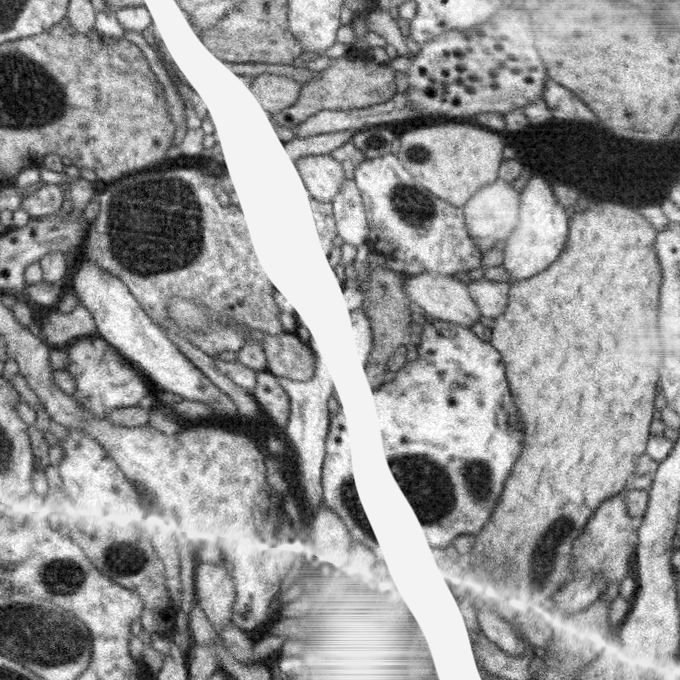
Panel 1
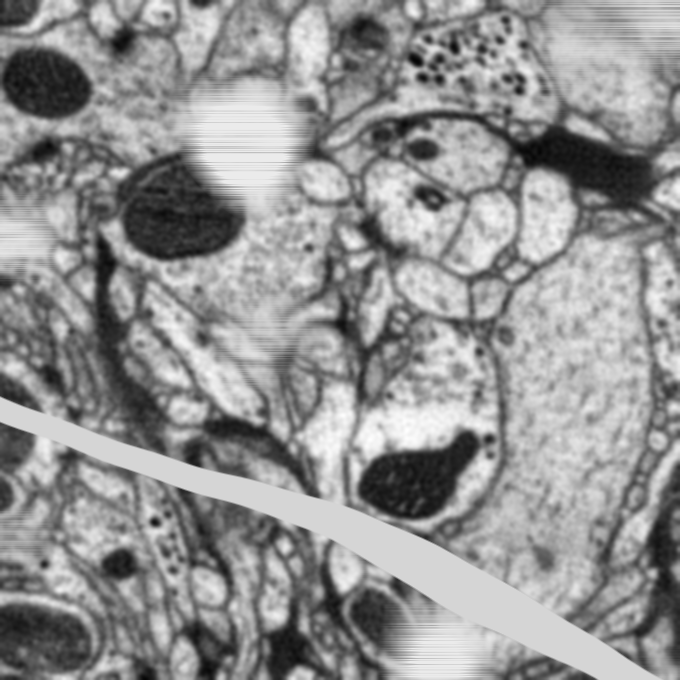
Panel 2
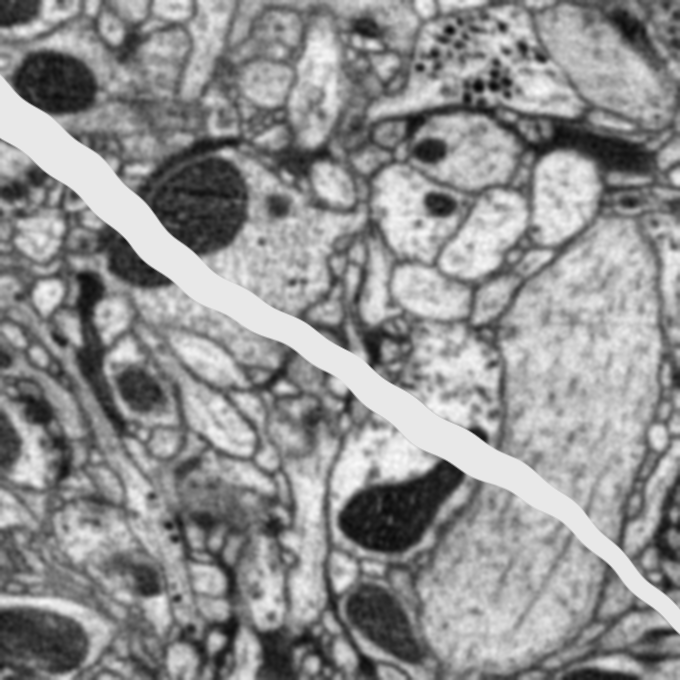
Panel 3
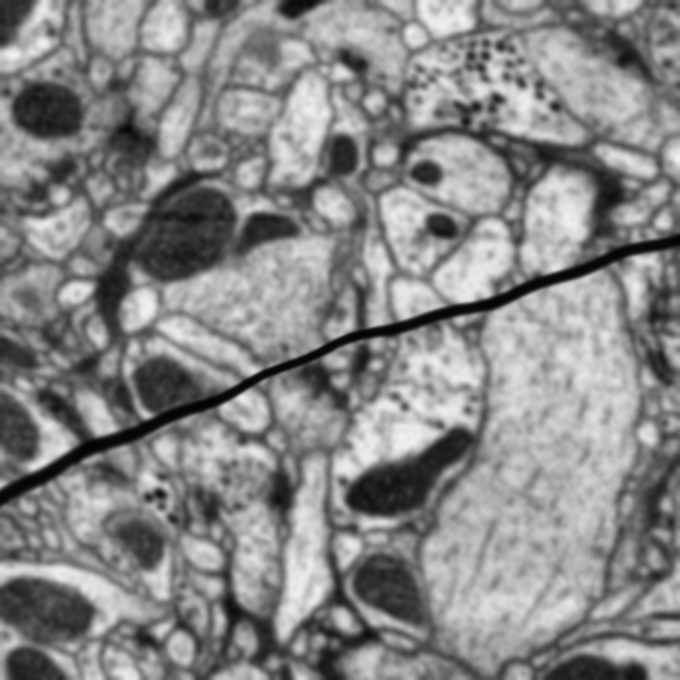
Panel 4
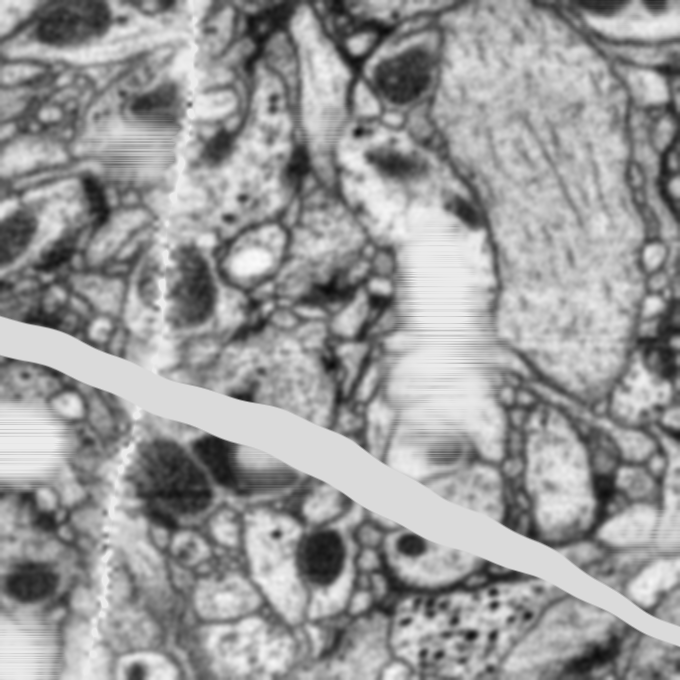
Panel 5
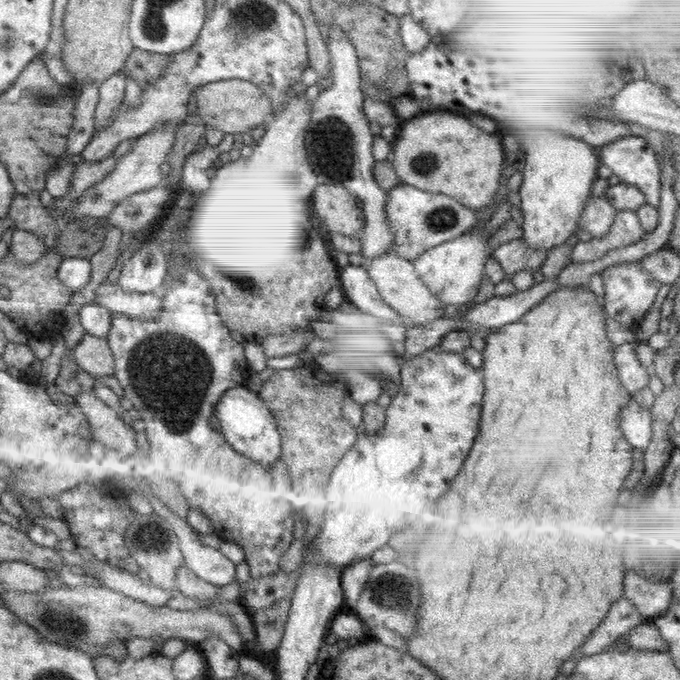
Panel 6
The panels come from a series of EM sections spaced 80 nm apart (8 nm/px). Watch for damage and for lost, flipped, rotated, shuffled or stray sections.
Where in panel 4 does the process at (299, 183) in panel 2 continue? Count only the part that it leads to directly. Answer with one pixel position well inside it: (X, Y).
(333, 206)

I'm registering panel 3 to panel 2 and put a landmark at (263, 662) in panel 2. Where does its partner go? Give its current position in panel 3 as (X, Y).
(265, 654)

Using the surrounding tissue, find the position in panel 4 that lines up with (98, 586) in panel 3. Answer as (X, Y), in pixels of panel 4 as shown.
(103, 556)

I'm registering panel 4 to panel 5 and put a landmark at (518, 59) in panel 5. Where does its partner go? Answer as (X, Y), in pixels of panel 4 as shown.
(499, 609)

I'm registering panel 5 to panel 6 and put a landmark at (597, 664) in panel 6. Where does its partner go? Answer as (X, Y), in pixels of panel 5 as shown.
(605, 23)

